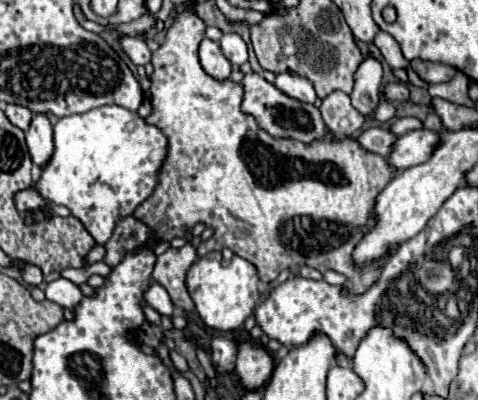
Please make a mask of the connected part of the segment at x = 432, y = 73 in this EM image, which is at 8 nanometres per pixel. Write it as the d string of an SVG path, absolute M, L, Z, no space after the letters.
M411 60L409 62L411 68L419 74L421 80L425 80L427 84L441 84L441 82L449 82L455 76L455 68L447 66L447 64L439 64L439 62L425 62L425 60Z

